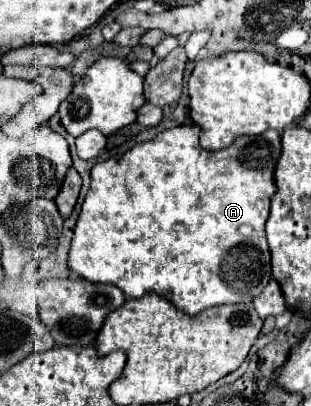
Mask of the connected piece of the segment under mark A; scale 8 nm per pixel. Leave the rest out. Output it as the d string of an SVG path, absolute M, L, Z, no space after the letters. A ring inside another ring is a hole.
M178 125L172 129L166 129L158 133L152 141L140 143L124 153L124 157L114 157L104 163L96 163L92 167L92 187L82 203L82 211L76 221L74 239L68 255L68 265L74 269L80 277L88 281L102 281L118 285L126 297L142 297L148 291L154 291L162 297L170 295L170 301L184 313L196 315L208 307L226 305L226 303L250 303L256 295L262 293L262 289L270 281L270 251L266 243L264 223L270 213L270 197L276 191L274 185L274 167L280 157L280 133L274 129L264 131L256 137L238 137L228 149L220 151L206 151L198 143L198 125Z

